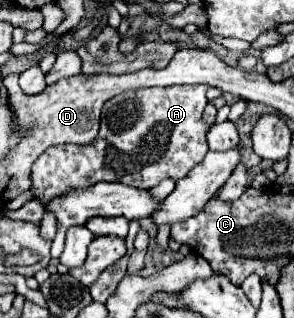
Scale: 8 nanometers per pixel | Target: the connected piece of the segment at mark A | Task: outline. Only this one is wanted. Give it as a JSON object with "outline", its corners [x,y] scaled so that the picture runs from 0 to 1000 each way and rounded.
{"outline":[[[588,267],[588,274],[507,274],[507,280],[466,280],[439,299],[391,299],[350,330],[344,355],[344,412],[330,425],[330,443],[310,456],[180,456],[167,462],[105,531],[112,563],[112,607],[126,626],[160,638],[167,626],[221,607],[228,594],[262,588],[303,588],[337,569],[398,569],[446,588],[507,594],[541,582],[554,563],[616,563],[629,557],[690,494],[704,487],[704,393],[684,381],[690,343],[704,330],[704,267]]]}

